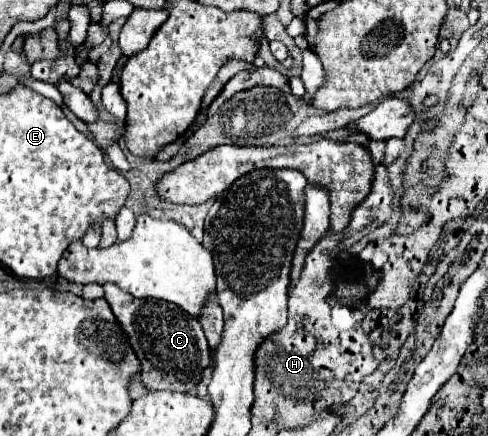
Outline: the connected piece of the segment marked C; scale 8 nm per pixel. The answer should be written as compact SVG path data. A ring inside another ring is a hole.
M113 282L103 284L103 288L105 300L109 302L115 318L123 326L137 358L143 364L141 382L151 390L187 392L195 388L201 372L211 364L209 344L199 320L165 300L137 300Z

